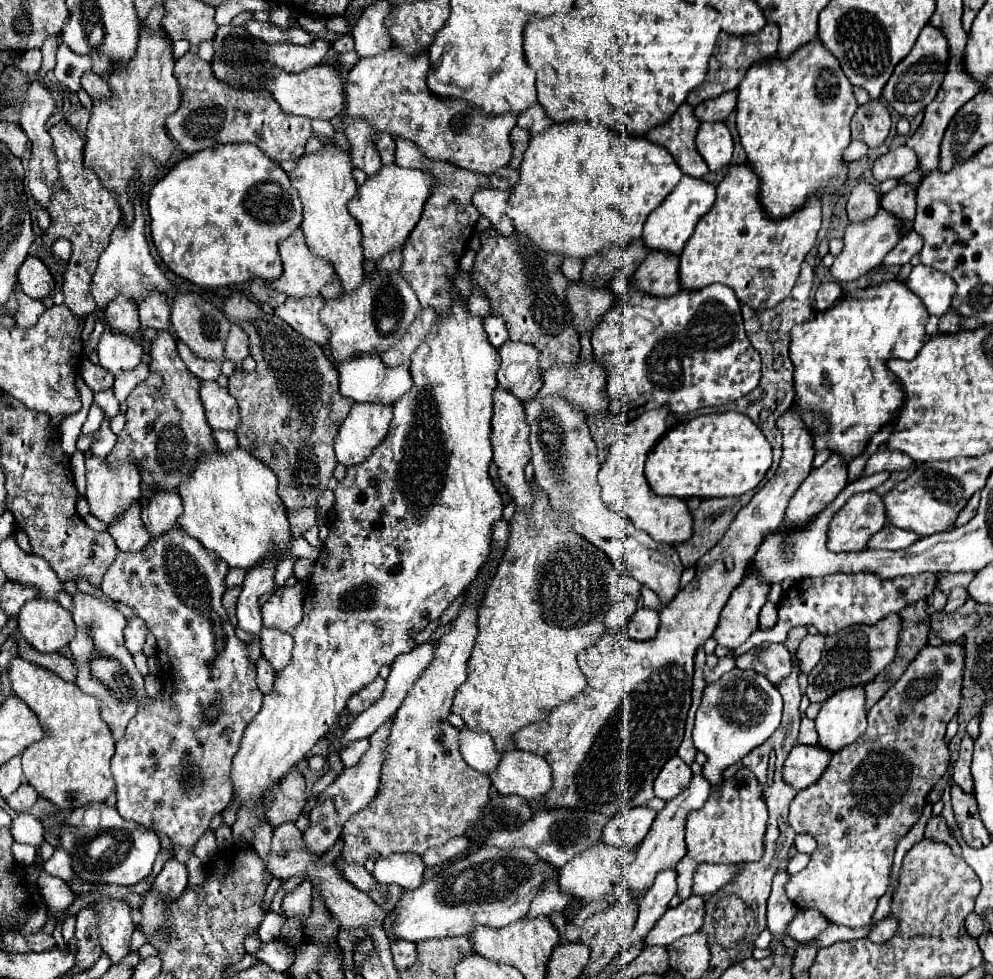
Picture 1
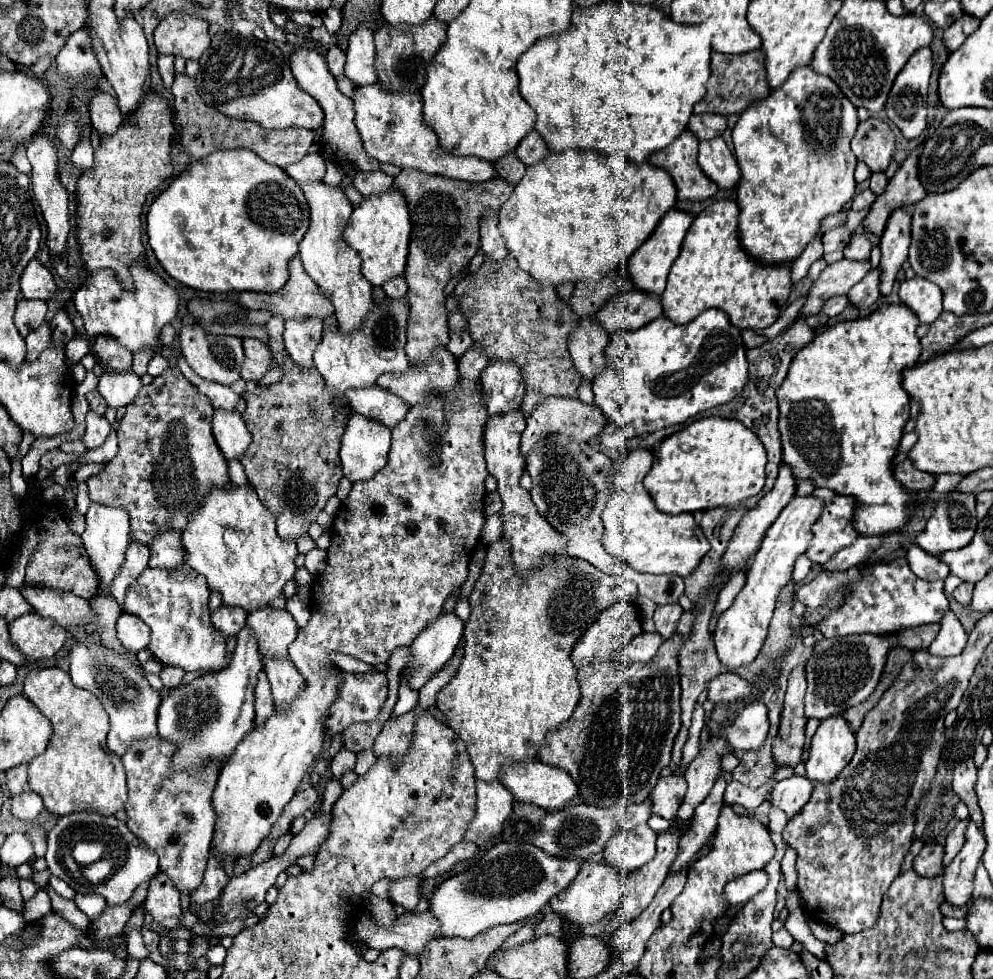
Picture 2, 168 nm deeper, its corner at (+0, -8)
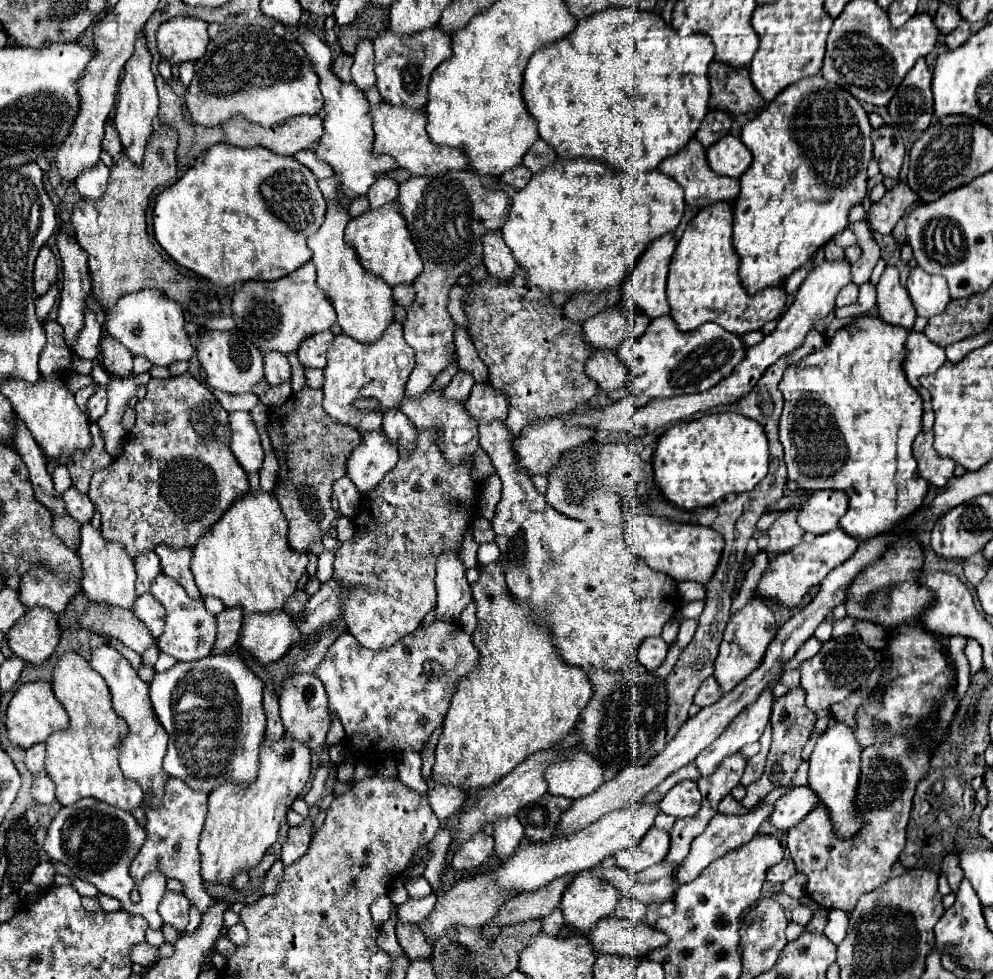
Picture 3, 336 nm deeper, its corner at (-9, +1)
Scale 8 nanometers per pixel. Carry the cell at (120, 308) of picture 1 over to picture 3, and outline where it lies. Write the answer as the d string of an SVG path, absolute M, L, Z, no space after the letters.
M104 336L102 344L102 366L110 376L128 376L132 374L132 352L112 336Z

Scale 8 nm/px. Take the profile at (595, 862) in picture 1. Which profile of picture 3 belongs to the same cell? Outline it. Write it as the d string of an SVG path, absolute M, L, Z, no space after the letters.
M586 870L574 876L566 888L560 908L568 924L588 932L598 920L610 916L622 894L614 884L604 884L594 872Z

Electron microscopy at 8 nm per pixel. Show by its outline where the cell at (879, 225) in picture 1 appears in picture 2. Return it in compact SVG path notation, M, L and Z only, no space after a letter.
M841 259L841 261L837 261L837 263L827 265L827 267L821 271L819 279L813 281L813 285L811 285L811 289L809 289L809 293L807 293L805 305L799 309L799 313L797 313L797 317L795 317L793 321L797 321L797 319L807 319L807 317L811 317L811 315L817 315L817 313L821 311L821 305L823 305L829 297L847 295L849 289L851 289L855 283L859 283L867 273L869 273L869 261L849 261L849 259Z

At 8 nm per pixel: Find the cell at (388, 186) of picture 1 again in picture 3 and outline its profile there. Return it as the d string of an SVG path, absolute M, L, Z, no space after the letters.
M398 202L384 204L382 208L368 210L356 218L352 218L346 226L344 240L352 244L358 252L358 258L366 270L380 276L388 286L412 282L418 272L422 272L422 260L418 256L418 250L412 242L408 224L400 212Z

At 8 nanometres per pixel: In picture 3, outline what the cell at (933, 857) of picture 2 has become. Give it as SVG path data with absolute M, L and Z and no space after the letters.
M948 852L948 854L944 854L944 858L942 858L942 862L940 862L940 870L948 876L948 882L950 882L950 886L952 886L952 890L956 892L958 890L958 886L960 886L960 880L962 880L962 868L960 868L960 864L958 864L958 852Z

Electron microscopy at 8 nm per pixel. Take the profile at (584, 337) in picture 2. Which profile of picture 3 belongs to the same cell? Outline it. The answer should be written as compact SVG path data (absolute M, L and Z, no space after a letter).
M614 350L592 352L586 362L586 374L598 382L598 386L608 392L622 388L626 384L626 368L622 360L618 360Z

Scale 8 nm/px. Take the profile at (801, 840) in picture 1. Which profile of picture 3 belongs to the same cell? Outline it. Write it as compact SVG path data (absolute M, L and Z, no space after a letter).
M796 872L794 878L790 878L790 880L786 880L786 882L782 884L782 890L784 890L786 894L790 894L792 898L802 898L802 896L806 896L806 876L800 874L800 872Z

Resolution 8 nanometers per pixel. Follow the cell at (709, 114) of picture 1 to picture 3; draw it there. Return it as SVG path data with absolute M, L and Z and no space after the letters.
M708 110L708 114L704 116L696 138L708 148L710 144L718 142L722 136L726 136L730 132L730 124L732 124L732 116L728 112L714 112Z

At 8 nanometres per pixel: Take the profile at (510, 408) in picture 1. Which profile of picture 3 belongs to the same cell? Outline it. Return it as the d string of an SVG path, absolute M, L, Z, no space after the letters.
M500 420L480 424L480 446L490 456L496 474L502 480L502 500L496 506L492 520L496 542L500 546L498 562L504 566L506 584L514 598L528 602L538 614L540 620L552 630L552 642L558 648L558 654L564 662L592 672L594 668L610 670L630 670L638 664L638 646L644 638L660 636L662 626L676 616L680 608L676 584L662 572L648 568L638 556L632 556L624 546L622 528L614 524L604 524L598 520L578 522L568 516L562 516L546 504L546 498L536 490L530 474L518 466L514 456L514 434L506 430L506 424Z

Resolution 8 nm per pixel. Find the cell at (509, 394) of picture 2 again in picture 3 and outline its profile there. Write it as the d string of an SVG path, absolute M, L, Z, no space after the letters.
M474 384L470 398L466 402L468 412L478 422L490 422L490 420L502 420L508 416L508 396L502 390L494 390L486 384Z

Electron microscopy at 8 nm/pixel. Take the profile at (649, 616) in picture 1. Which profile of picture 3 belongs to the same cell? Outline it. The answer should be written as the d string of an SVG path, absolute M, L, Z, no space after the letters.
M658 636L658 638L646 638L640 646L640 662L642 666L646 666L648 670L658 668L668 652L668 644Z

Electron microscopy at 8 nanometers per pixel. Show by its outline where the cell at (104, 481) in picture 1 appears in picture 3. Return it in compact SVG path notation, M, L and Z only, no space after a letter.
M84 522L80 532L82 532L82 546L80 546L78 554L82 560L82 590L94 602L106 602L106 604L130 610L136 600L134 560L130 558L130 554L126 552L126 548L120 542L106 540L102 536L100 528L94 528L92 522Z

